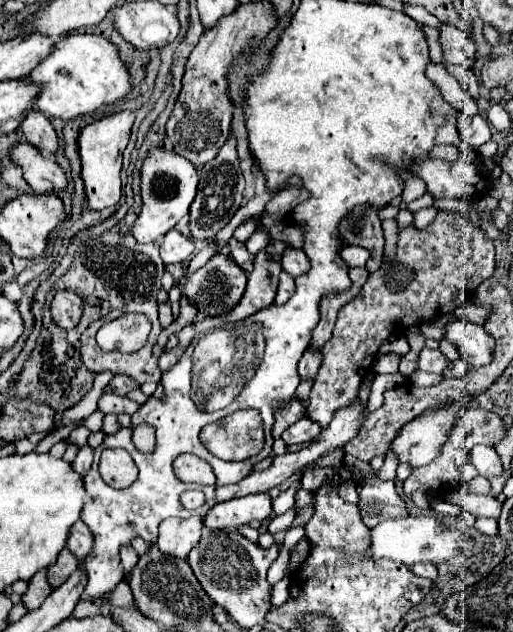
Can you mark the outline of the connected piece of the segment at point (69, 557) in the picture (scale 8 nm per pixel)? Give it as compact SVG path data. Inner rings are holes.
M68 547L62 549L58 561L48 567L48 583L52 587L62 585L76 571L76 567L78 567L78 559L72 555L72 551Z

